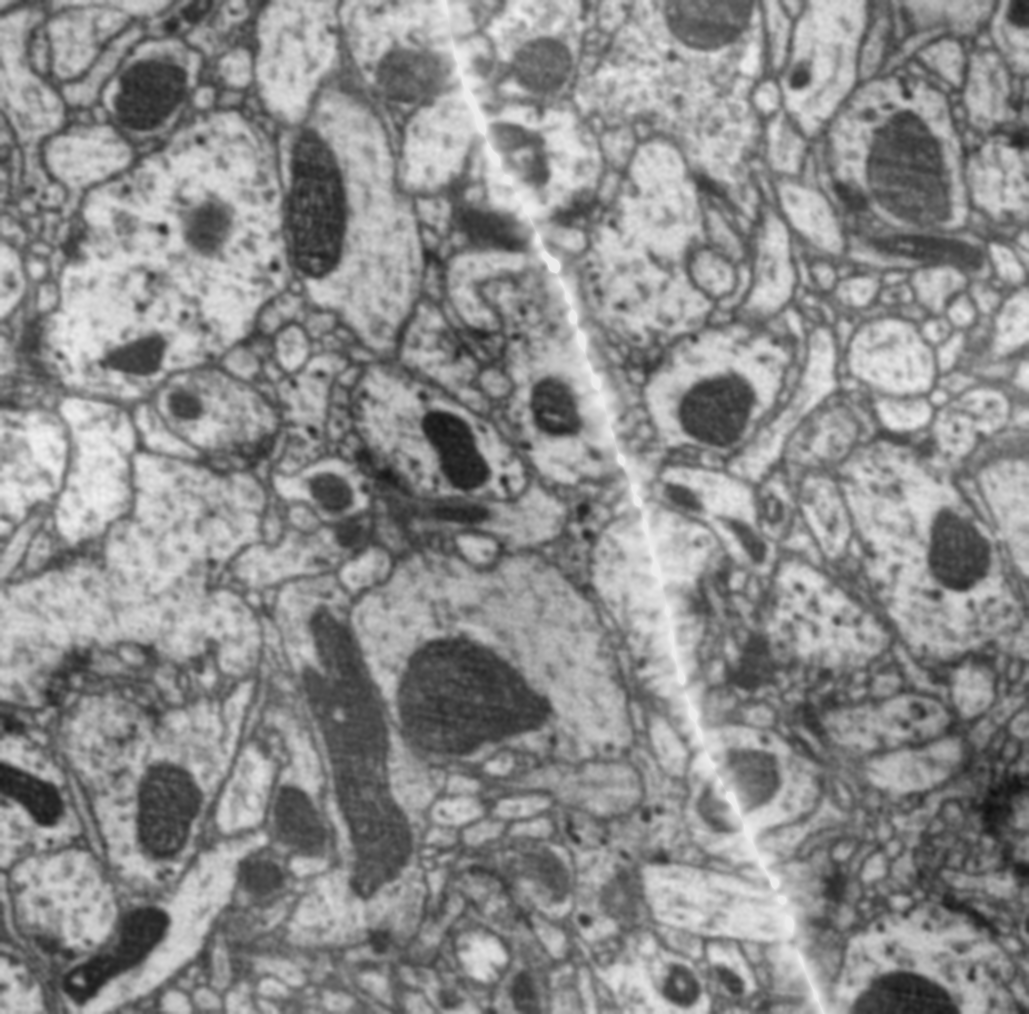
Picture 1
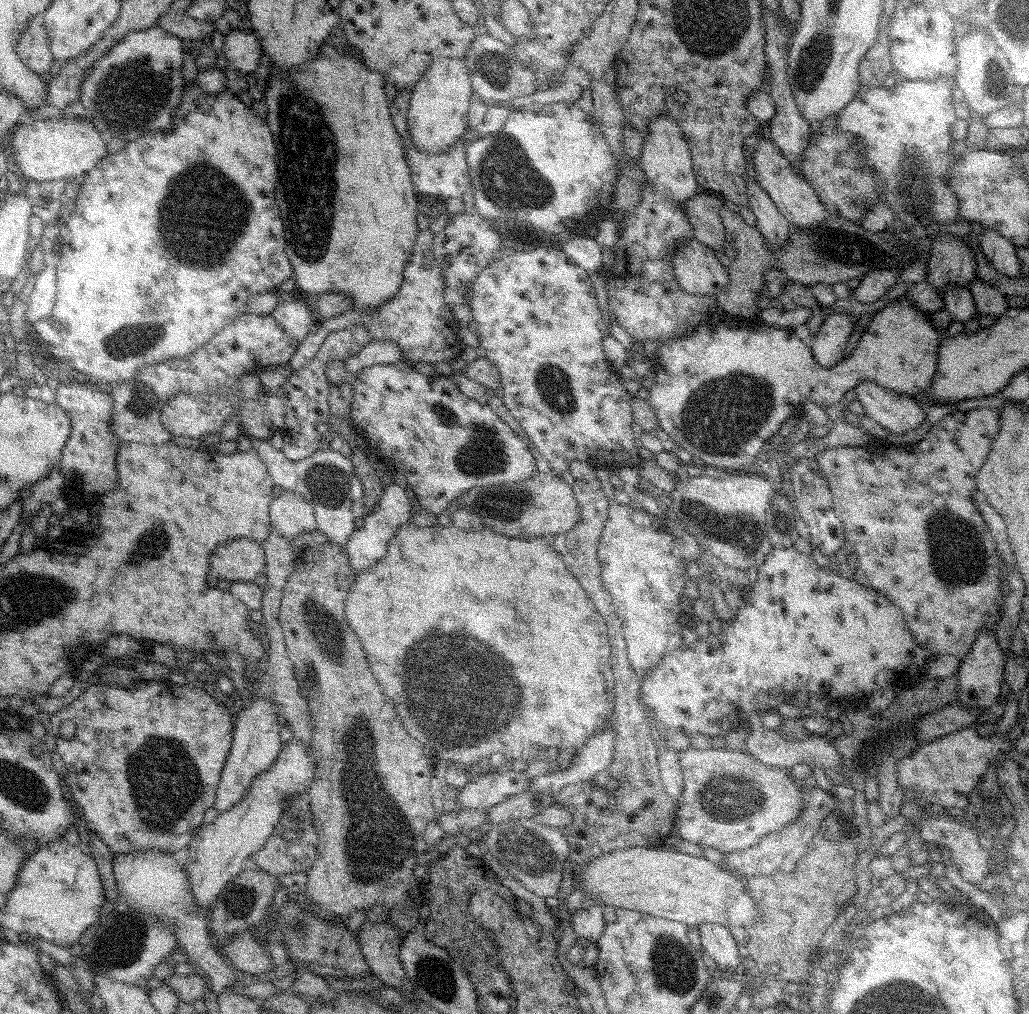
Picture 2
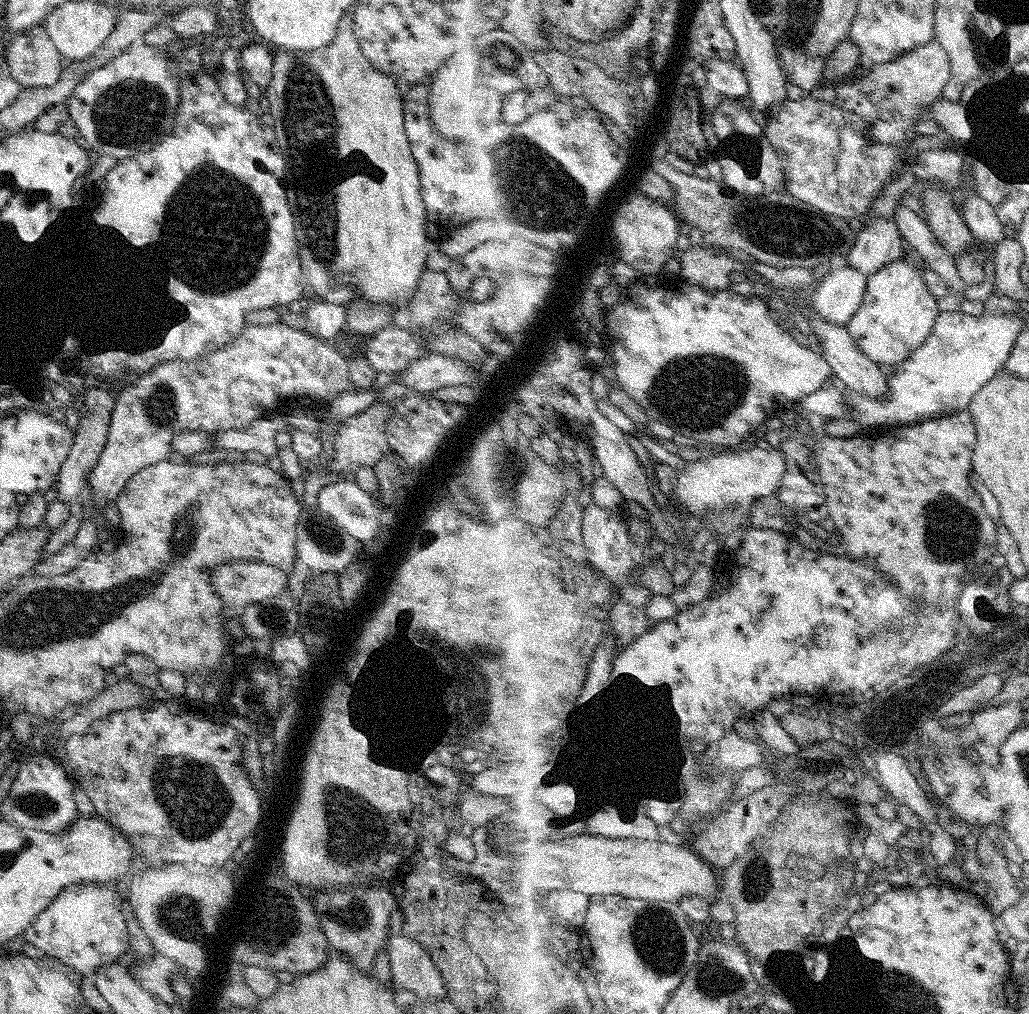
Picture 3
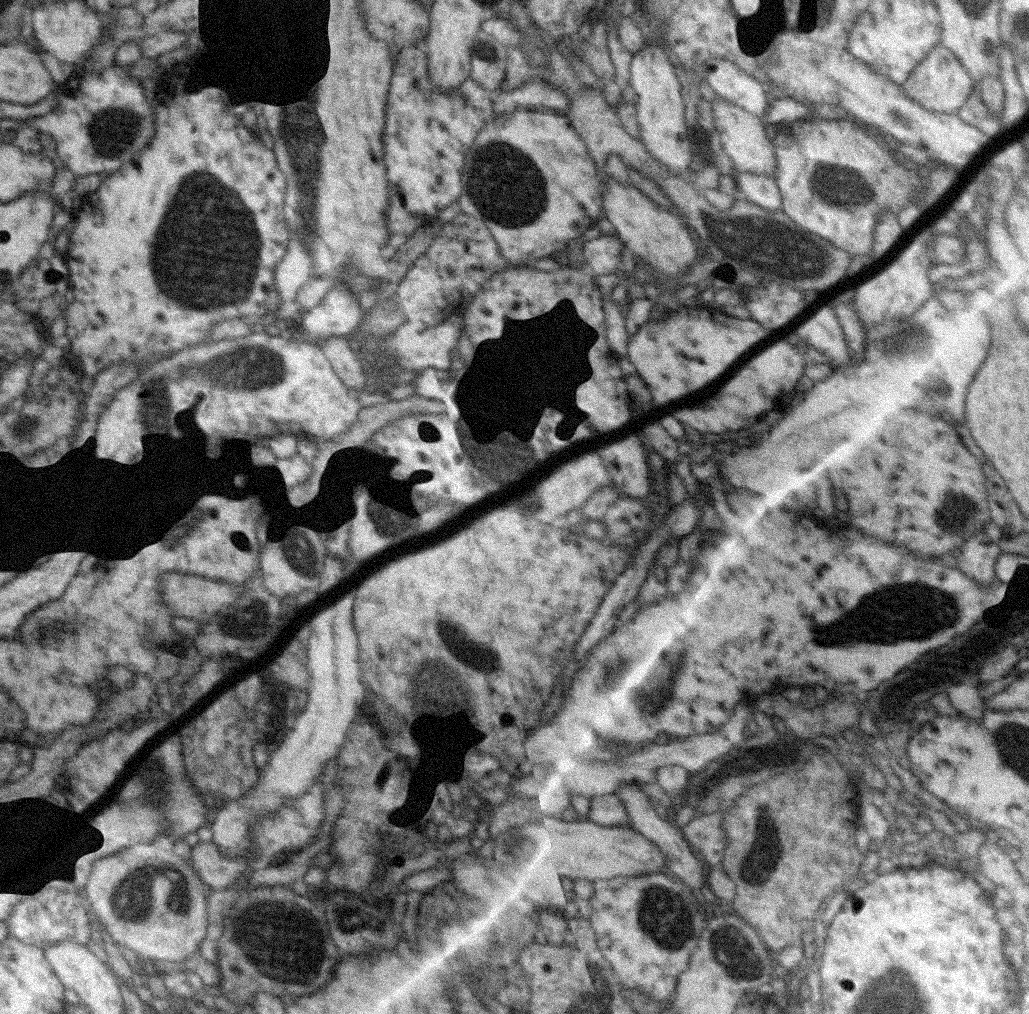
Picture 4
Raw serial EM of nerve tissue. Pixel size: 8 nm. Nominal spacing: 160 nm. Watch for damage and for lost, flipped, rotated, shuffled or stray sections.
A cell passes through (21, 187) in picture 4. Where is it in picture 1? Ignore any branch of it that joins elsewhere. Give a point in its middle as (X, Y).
(85, 156)

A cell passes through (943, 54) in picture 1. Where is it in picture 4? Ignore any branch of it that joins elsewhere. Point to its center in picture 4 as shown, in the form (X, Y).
(903, 23)

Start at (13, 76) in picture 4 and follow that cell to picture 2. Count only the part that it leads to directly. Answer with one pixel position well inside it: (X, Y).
(34, 49)

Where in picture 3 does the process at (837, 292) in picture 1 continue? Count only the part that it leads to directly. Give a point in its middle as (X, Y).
(879, 242)

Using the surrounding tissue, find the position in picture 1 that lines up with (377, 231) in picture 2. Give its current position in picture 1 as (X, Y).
(381, 241)

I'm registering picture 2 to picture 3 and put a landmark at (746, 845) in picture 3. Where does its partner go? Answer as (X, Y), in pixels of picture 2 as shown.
(753, 858)

